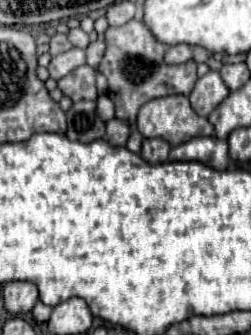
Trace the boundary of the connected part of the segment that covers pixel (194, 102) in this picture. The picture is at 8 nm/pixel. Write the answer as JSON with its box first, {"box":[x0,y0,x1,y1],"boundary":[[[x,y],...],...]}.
{"box":[189,71,229,117],"boundary":[[[209,71],[201,79],[197,79],[195,89],[189,95],[189,101],[197,115],[207,117],[227,95],[229,95],[229,89],[223,83],[221,75],[217,71]]]}

